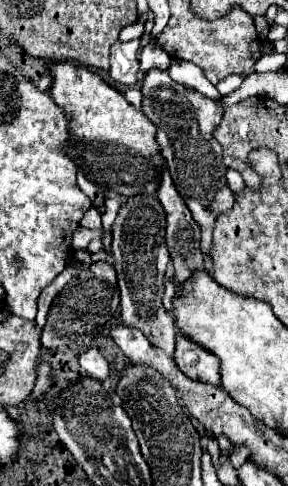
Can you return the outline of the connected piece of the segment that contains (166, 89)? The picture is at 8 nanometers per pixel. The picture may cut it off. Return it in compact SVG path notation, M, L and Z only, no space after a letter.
M151 70L143 78L143 114L155 124L157 128L157 142L161 148L161 154L167 162L169 174L175 182L175 188L183 196L187 208L193 214L193 220L201 228L201 250L209 254L211 250L211 234L217 214L231 210L235 196L227 188L221 156L221 146L213 138L215 126L223 118L223 106L219 100L211 100L197 90L191 90L187 86L179 86L169 78L167 72Z

